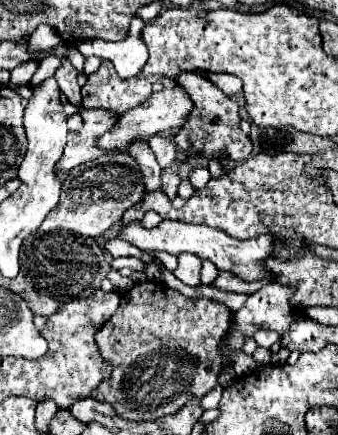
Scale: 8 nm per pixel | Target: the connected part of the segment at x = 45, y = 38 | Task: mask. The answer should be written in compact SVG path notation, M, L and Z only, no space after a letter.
M39 25L31 33L31 37L29 37L29 51L33 55L37 55L37 53L49 53L57 45L61 45L61 39L59 39L57 31L51 29L51 27L47 27L47 25Z

